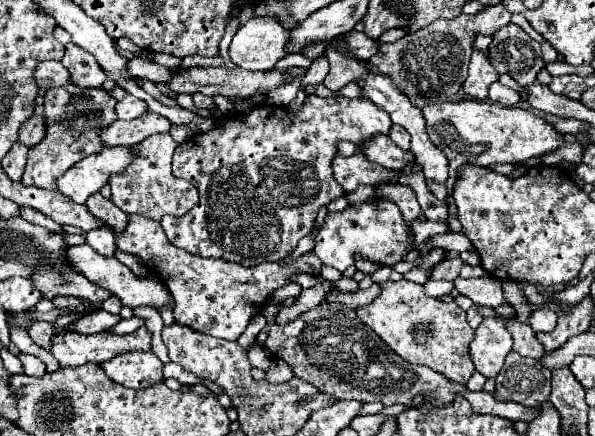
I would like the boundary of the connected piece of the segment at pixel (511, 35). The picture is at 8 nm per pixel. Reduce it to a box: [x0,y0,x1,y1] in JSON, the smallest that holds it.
[488,24,544,86]

